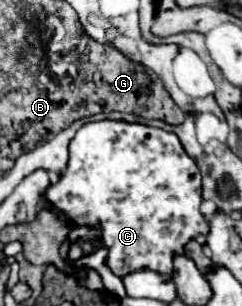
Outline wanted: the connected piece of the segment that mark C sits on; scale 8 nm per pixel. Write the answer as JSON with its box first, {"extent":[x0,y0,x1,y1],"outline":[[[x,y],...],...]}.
{"extent":[45,121,209,277],"outline":[[[95,121],[95,123],[87,123],[83,125],[77,135],[73,137],[71,145],[69,145],[69,165],[65,169],[65,173],[59,177],[59,181],[55,185],[51,185],[45,193],[47,201],[59,209],[71,227],[77,227],[77,225],[87,225],[91,229],[97,229],[101,233],[99,239],[93,241],[93,251],[97,249],[107,249],[107,267],[117,275],[117,277],[125,277],[129,273],[135,273],[135,271],[157,271],[161,275],[173,275],[173,257],[177,255],[183,255],[185,253],[185,245],[193,239],[197,239],[199,235],[207,235],[209,233],[209,223],[205,221],[205,217],[201,215],[199,207],[201,207],[201,173],[195,165],[195,161],[185,153],[181,141],[177,139],[177,135],[173,133],[167,133],[163,129],[157,129],[157,127],[149,127],[149,125],[141,125],[141,123],[125,123],[125,121]]]}

